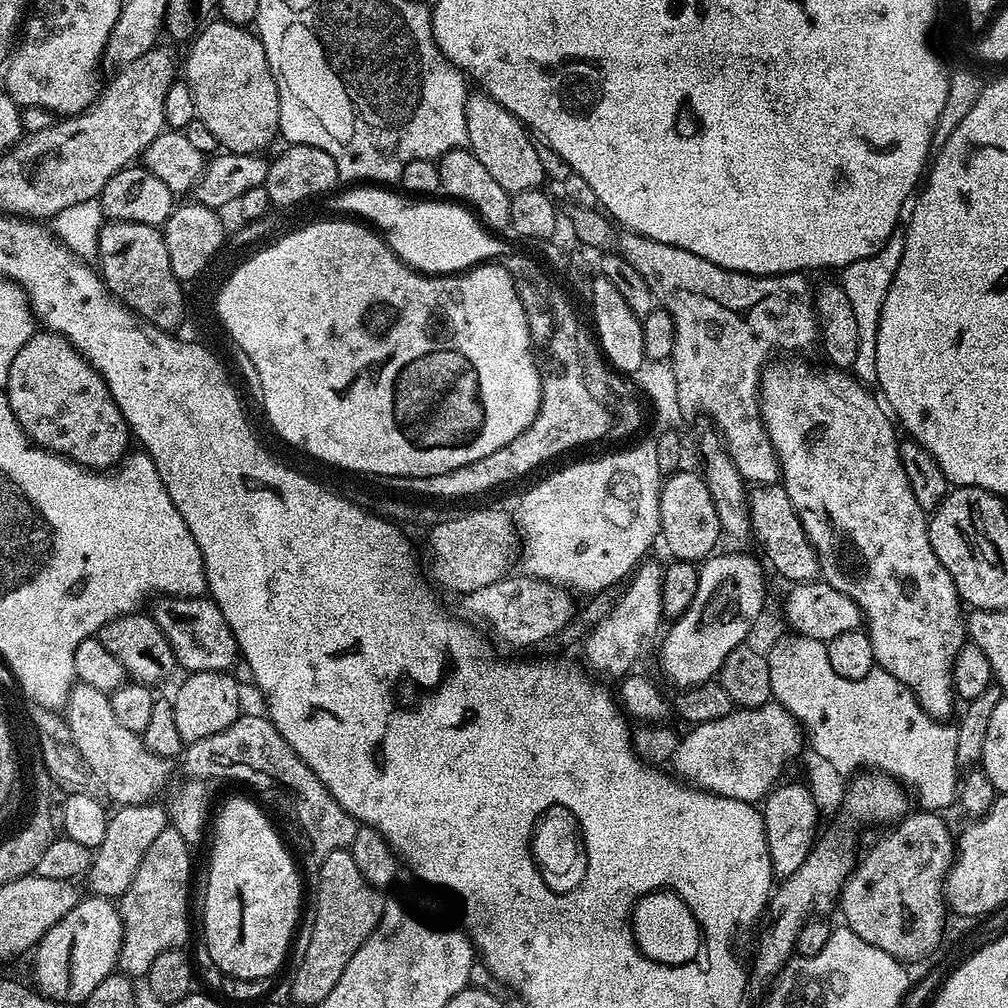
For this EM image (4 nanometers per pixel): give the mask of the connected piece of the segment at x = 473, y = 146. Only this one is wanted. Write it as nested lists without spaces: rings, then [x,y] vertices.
[[[480,90],[469,95],[466,102],[466,130],[467,147],[478,158],[478,162],[486,166],[486,171],[494,177],[498,186],[502,186],[502,190],[515,194],[540,188],[545,183],[542,162],[538,162],[538,150],[529,129],[521,124],[517,116],[505,110],[494,97]]]

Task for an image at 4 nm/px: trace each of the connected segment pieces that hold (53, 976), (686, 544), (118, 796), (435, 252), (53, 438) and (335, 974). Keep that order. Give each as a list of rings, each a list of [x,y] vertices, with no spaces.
[[[85,895],[42,937],[34,949],[36,961],[32,972],[36,975],[35,991],[65,1006],[83,1005],[90,998],[94,986],[111,972],[117,971],[120,943],[124,940],[124,927],[119,907],[103,896]]]
[[[677,470],[660,485],[660,536],[662,544],[673,552],[677,561],[700,562],[717,551],[716,543],[722,540],[718,510],[714,506],[714,498],[710,498],[710,490],[706,486],[703,475],[699,471],[684,472]]]
[[[75,683],[68,693],[64,721],[81,763],[117,805],[145,804],[165,784],[171,763],[150,753],[137,733],[119,725],[107,693]]]
[[[356,186],[353,192],[344,192],[337,198],[336,204],[341,213],[355,214],[365,221],[371,222],[382,233],[392,251],[399,260],[404,261],[409,268],[425,274],[459,274],[467,269],[475,268],[485,262],[496,262],[503,257],[506,245],[499,240],[499,235],[493,234],[467,207],[456,202],[439,204],[436,198],[405,198],[395,196],[392,192],[383,192],[380,186]]]
[[[40,330],[29,338],[26,346],[18,350],[10,366],[6,395],[10,410],[14,410],[14,418],[37,448],[54,452],[71,460],[73,464],[81,464],[83,468],[93,470],[111,469],[125,459],[124,451],[128,448],[128,440],[130,441],[128,423],[122,418],[106,382],[84,359],[81,352],[62,337]]]
[[[351,851],[330,854],[320,863],[316,876],[316,913],[308,932],[308,945],[300,956],[300,965],[292,976],[292,1000],[296,1004],[314,1006],[334,990],[346,970],[346,962],[366,942],[384,913],[385,897],[362,878]]]

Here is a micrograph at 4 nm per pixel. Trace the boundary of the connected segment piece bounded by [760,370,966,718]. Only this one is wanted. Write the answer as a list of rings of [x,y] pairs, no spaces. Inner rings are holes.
[[[827,370],[828,372],[804,372],[801,376],[768,376],[769,374],[761,375],[760,377],[760,420],[764,424],[765,430],[768,432],[768,441],[772,443],[772,449],[776,451],[776,461],[780,464],[780,475],[782,477],[782,487],[786,490],[786,494],[790,498],[792,508],[798,514],[800,524],[804,528],[804,532],[808,536],[808,540],[812,543],[812,549],[816,552],[816,557],[820,563],[820,576],[822,580],[834,587],[835,590],[841,591],[842,594],[846,594],[853,600],[854,603],[860,607],[860,612],[863,616],[863,623],[866,625],[866,631],[870,642],[874,646],[874,658],[877,665],[883,671],[888,672],[894,678],[898,678],[898,682],[902,682],[908,689],[911,690],[916,696],[917,702],[922,706],[922,710],[926,710],[926,714],[930,714],[932,717],[948,718],[948,715],[952,712],[952,703],[957,703],[958,697],[956,695],[956,689],[952,686],[952,667],[956,661],[956,656],[959,654],[960,649],[964,647],[966,643],[966,612],[962,607],[962,601],[958,590],[954,586],[954,582],[950,578],[950,574],[946,570],[946,566],[942,566],[942,562],[938,562],[938,554],[934,554],[934,546],[930,546],[930,534],[928,533],[928,516],[926,515],[924,508],[918,506],[918,498],[914,498],[914,494],[910,490],[910,482],[906,478],[906,470],[904,469],[904,463],[900,457],[900,441],[901,437],[896,436],[898,433],[897,425],[894,423],[893,417],[886,411],[885,405],[878,399],[877,393],[873,391],[869,385],[861,384],[851,371],[848,370]]]

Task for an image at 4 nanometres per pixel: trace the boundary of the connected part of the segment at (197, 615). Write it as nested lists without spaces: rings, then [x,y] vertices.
[[[170,596],[157,599],[155,603],[157,603],[156,609],[151,609],[150,615],[162,630],[162,634],[166,634],[166,638],[172,647],[172,652],[176,655],[176,663],[181,669],[183,667],[188,668],[184,670],[189,673],[223,672],[231,669],[238,659],[236,639],[232,636],[232,631],[222,614],[222,610],[213,600],[201,598],[200,596]]]

